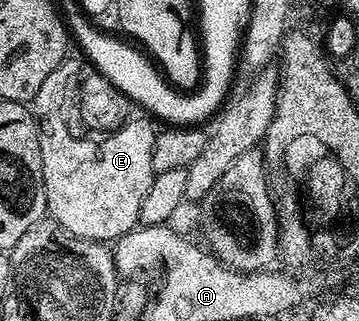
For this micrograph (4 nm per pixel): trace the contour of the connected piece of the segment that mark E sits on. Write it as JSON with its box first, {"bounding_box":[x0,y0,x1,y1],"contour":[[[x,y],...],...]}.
{"bounding_box":[40,119,158,243],"contour":[[[135,119],[125,133],[100,145],[72,140],[68,131],[40,137],[47,216],[82,239],[105,243],[137,228],[142,199],[146,199],[154,176],[152,152],[158,129],[148,121]]]}

